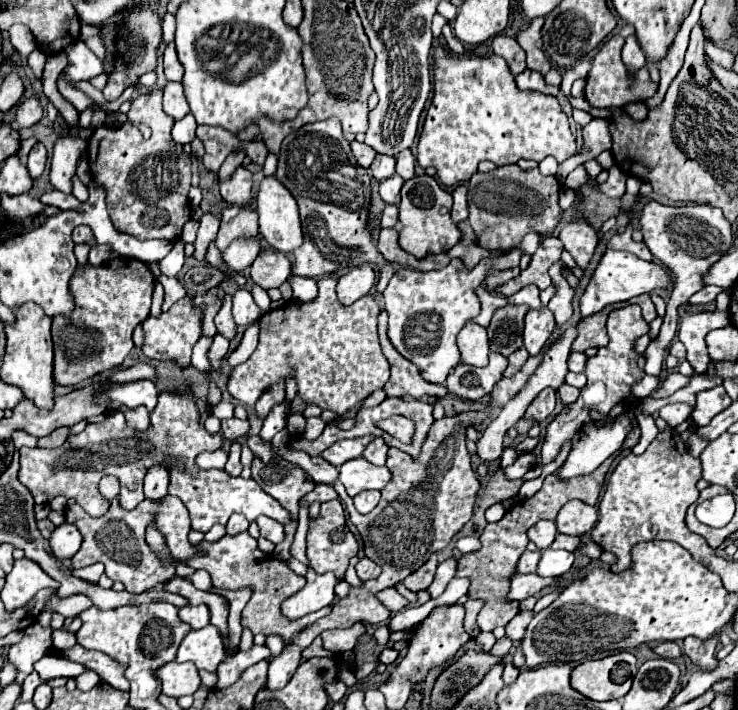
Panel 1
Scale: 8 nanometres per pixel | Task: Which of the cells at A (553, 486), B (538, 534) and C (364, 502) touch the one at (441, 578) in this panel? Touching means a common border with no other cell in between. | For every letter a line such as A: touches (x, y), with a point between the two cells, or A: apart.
A: touches (456, 567)
B: apart
C: apart

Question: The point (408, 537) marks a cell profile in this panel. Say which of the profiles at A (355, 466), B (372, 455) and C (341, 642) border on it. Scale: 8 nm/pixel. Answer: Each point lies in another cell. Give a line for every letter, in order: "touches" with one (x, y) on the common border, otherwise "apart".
A: touches (390, 476)
B: touches (386, 456)
C: touches (345, 628)

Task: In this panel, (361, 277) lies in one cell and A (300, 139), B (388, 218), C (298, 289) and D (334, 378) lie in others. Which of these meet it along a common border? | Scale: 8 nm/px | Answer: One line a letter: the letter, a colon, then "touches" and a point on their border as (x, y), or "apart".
A: touches (356, 266)
B: apart
C: apart
D: touches (339, 299)

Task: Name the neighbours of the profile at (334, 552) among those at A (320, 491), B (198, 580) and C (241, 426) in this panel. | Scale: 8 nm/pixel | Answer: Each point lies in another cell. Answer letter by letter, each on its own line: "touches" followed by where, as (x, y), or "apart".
A: touches (329, 500)
B: apart
C: apart

